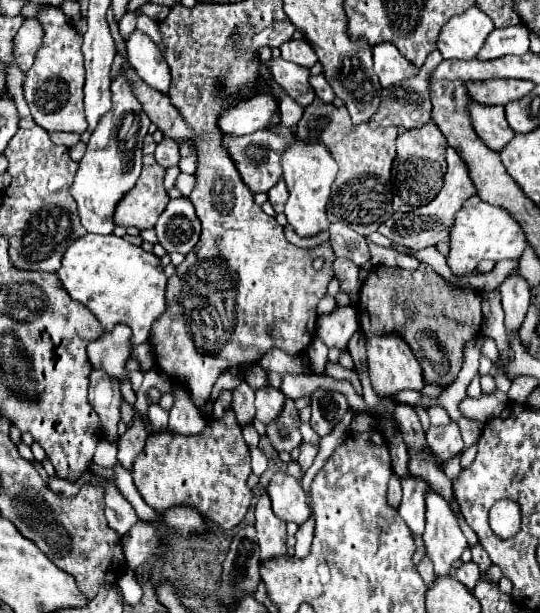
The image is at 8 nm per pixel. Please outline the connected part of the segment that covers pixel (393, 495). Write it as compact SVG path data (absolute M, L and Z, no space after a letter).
M392 475L390 477L390 485L388 485L388 501L392 507L398 507L402 499L402 483L400 483L400 475Z

